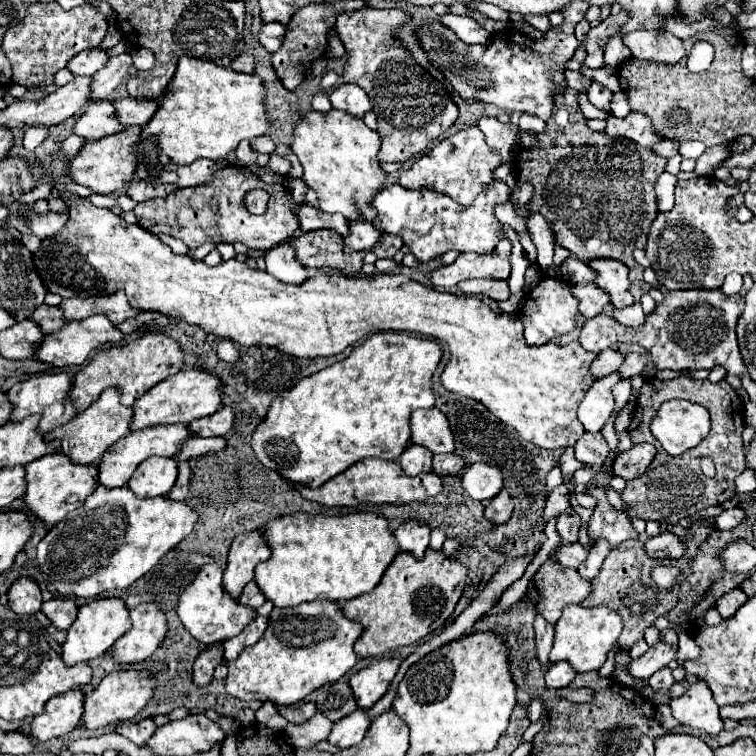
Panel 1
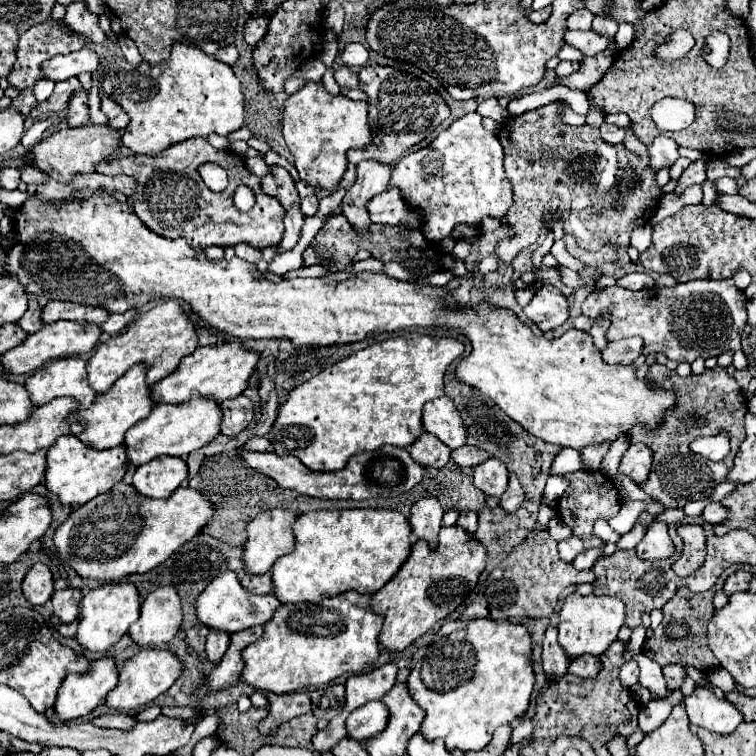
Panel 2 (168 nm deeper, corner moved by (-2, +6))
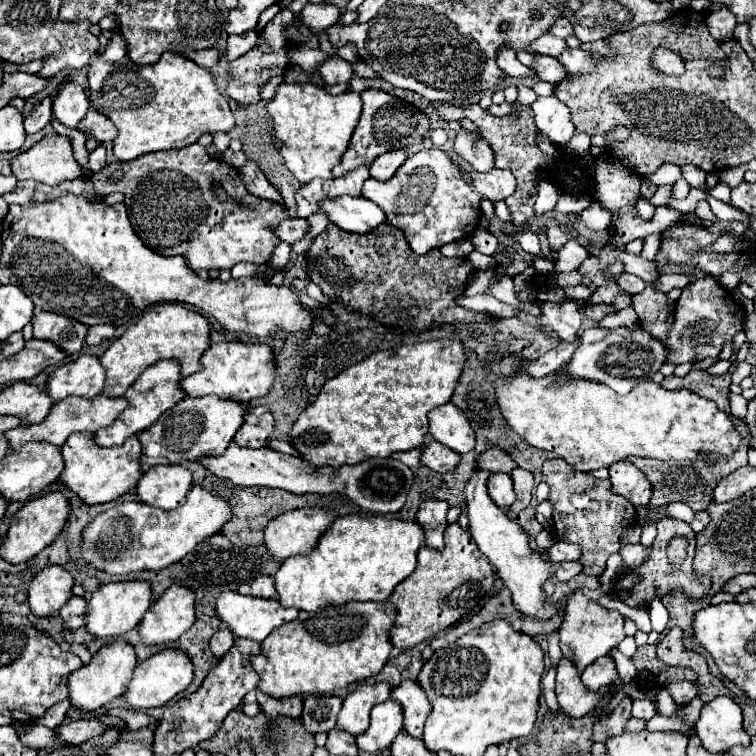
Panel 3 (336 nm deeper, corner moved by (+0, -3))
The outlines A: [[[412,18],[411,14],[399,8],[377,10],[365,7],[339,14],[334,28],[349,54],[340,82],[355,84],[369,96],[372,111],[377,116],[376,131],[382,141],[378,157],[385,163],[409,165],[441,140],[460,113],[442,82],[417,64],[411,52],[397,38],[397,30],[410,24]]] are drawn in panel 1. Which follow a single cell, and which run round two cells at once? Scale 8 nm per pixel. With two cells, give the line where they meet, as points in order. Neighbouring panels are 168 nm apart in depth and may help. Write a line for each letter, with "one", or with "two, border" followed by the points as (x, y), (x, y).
A: one

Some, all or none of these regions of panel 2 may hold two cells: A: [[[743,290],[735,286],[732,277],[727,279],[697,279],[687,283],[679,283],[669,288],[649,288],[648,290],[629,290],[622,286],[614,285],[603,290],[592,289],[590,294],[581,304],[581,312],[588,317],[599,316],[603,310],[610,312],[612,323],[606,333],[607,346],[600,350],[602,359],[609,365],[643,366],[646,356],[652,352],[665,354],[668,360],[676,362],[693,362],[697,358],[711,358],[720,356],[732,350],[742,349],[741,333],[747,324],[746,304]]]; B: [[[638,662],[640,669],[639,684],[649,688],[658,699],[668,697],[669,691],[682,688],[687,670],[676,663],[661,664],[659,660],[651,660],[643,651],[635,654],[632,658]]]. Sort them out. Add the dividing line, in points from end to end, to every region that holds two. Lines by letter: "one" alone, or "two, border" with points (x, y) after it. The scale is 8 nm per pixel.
A: two, border (608, 341), (621, 337), (639, 336), (643, 342), (643, 351), (632, 364)
B: two, border (663, 664), (661, 672), (665, 685), (669, 690)

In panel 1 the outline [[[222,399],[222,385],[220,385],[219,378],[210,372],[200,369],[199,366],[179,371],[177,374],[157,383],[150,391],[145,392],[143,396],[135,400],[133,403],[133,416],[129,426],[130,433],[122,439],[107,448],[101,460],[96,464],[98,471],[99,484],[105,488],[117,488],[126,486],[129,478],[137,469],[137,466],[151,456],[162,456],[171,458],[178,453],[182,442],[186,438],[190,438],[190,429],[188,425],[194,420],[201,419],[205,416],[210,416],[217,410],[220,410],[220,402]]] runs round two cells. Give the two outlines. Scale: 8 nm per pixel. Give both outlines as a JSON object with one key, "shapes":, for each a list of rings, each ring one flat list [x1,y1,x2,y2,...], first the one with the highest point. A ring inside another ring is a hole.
{"shapes":[[[199,366,179,371,177,374,157,383,150,391,133,403,133,416,129,426,130,432,137,432,156,425,185,424,210,416,220,410,222,385,219,378]],[[185,424,156,425,137,432,130,432,107,448,101,460,96,464,99,484,105,488,126,486,129,478,143,460,151,456,171,458,175,453,178,453,186,438,190,438,190,429]]]}

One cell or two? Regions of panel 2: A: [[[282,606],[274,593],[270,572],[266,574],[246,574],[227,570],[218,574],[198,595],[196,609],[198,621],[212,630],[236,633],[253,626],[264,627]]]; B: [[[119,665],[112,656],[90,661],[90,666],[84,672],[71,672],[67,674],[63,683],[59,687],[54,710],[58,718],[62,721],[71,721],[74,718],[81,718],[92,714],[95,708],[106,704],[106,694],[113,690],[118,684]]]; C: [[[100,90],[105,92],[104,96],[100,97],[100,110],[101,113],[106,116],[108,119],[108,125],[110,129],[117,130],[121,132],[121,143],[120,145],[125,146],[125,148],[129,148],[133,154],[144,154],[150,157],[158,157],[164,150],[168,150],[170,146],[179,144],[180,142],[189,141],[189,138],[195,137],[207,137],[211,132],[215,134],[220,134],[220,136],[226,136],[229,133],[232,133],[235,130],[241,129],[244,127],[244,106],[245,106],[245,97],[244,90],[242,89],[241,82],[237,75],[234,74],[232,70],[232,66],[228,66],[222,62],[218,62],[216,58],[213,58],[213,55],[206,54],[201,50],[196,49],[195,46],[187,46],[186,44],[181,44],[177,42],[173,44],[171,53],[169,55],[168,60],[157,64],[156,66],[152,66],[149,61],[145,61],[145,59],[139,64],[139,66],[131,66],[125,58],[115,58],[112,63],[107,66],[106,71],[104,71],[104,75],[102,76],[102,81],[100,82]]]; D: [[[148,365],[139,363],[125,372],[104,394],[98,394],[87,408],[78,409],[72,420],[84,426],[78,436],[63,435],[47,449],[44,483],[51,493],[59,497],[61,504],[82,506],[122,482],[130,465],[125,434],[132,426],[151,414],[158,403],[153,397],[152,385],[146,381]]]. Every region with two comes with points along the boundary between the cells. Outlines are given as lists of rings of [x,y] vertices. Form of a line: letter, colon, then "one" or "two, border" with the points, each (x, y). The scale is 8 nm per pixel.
A: two, border (239, 575), (239, 582), (249, 592), (259, 594), (273, 593)
B: one
C: two, border (105, 95), (112, 99), (128, 115), (128, 123), (120, 131)
D: two, border (78, 436), (81, 441), (97, 449), (104, 449), (121, 442), (123, 443)

